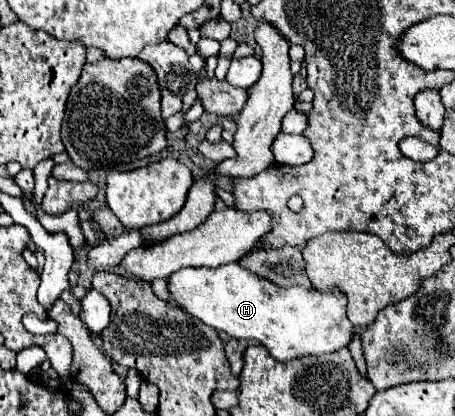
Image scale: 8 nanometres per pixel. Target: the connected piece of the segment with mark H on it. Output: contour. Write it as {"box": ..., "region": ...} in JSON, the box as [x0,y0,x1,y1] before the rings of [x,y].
{"box":[169,263,353,363],"region":[[[229,263],[215,269],[181,269],[169,277],[169,291],[189,315],[235,339],[259,341],[281,363],[305,355],[335,353],[347,347],[353,337],[353,325],[347,319],[347,297],[337,287],[327,291],[279,287],[249,273],[239,263]]]}

